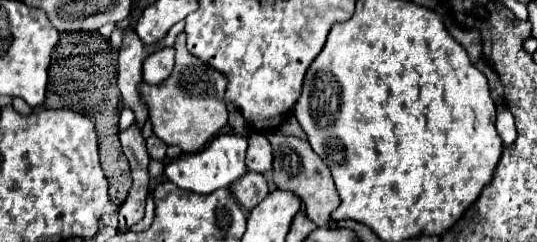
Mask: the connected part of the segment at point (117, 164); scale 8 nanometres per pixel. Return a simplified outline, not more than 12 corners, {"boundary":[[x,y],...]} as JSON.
{"boundary":[[62,33],[44,107],[96,123],[112,203],[132,185],[118,141],[118,51],[100,33]]}

